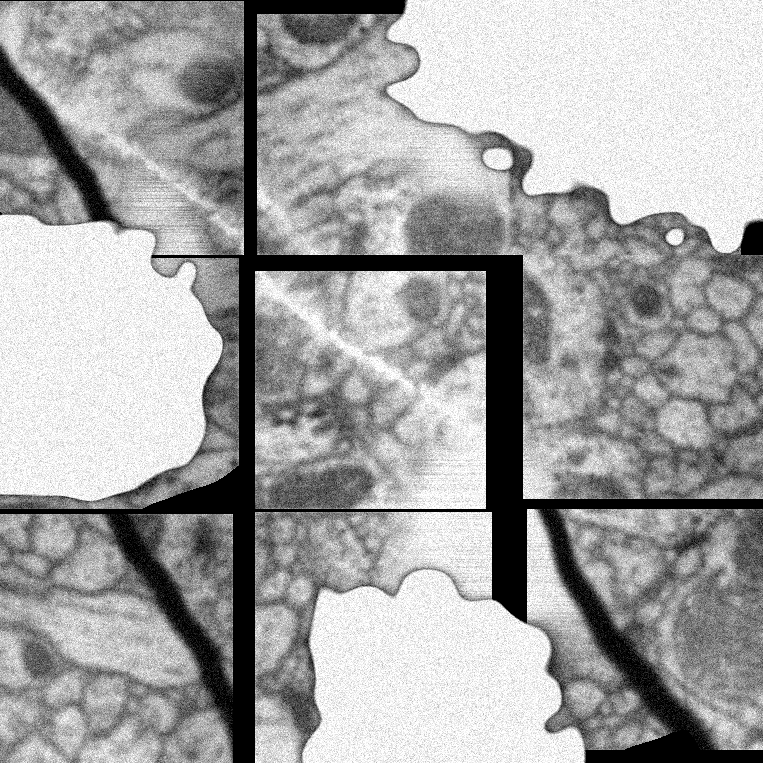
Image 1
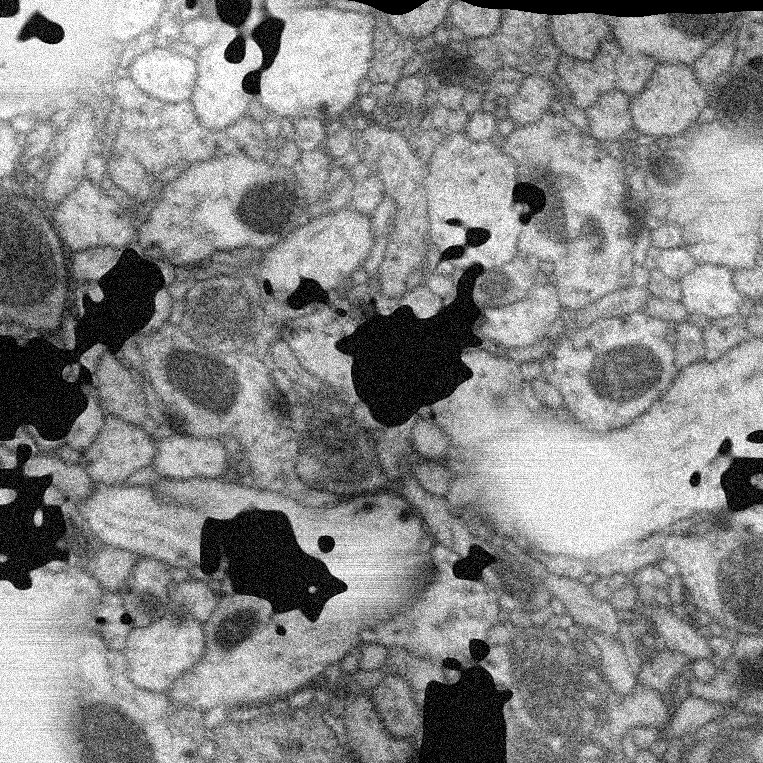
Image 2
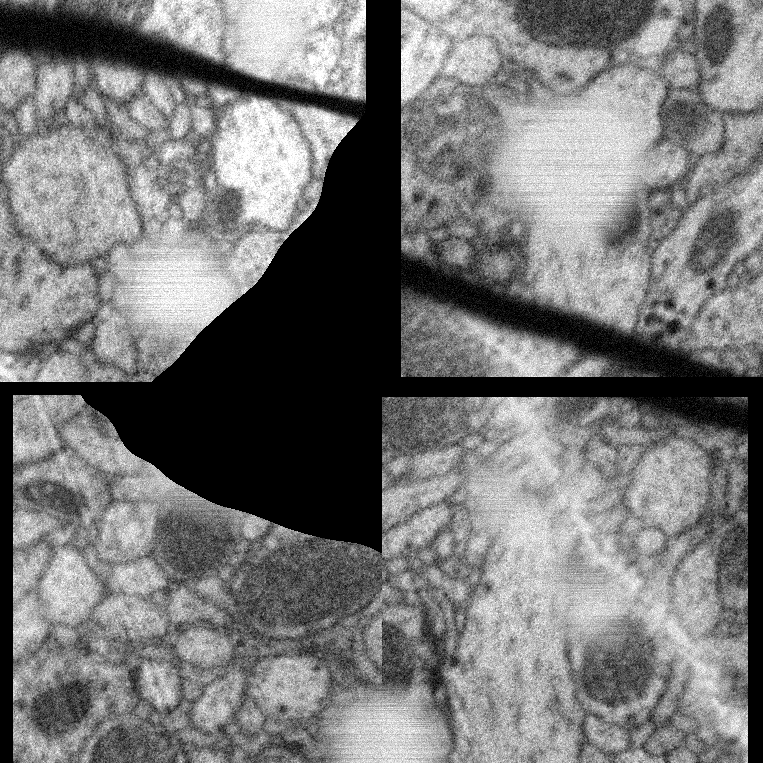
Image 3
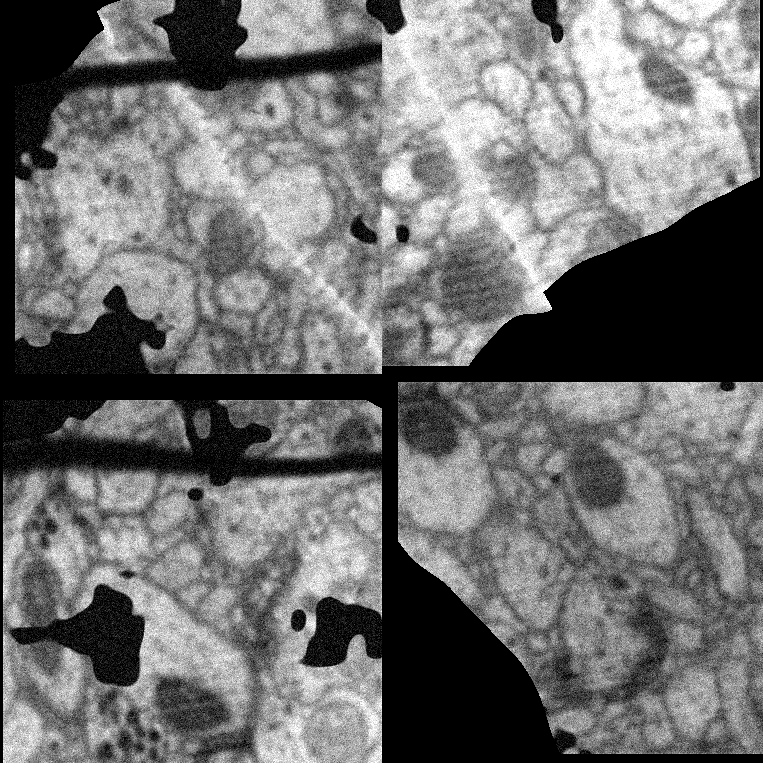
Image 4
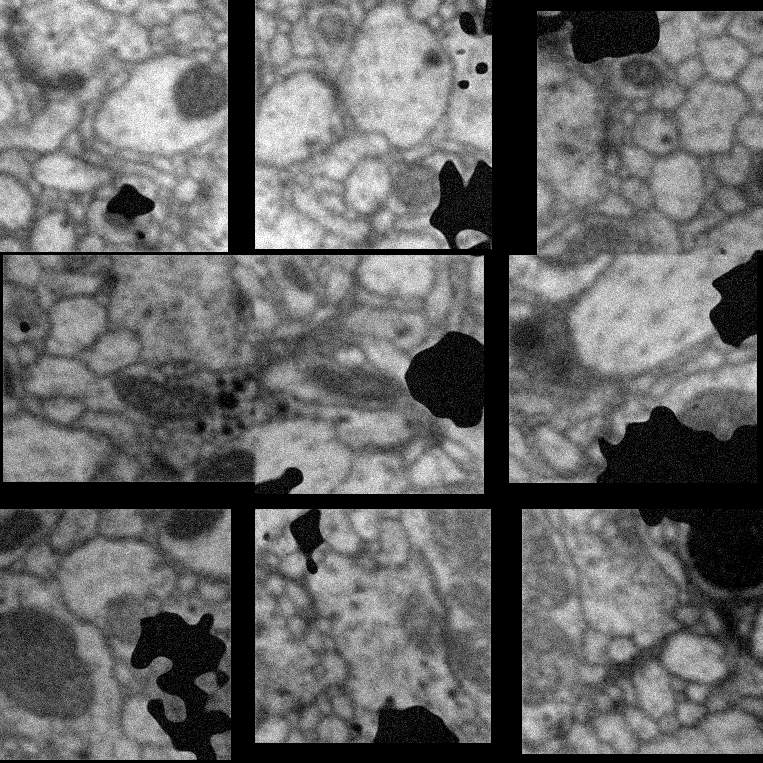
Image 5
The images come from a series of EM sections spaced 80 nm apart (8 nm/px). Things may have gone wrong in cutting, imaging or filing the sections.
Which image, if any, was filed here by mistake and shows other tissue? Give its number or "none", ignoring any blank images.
none

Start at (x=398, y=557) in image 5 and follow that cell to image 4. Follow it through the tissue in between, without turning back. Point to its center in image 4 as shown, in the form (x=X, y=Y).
(x=163, y=518)

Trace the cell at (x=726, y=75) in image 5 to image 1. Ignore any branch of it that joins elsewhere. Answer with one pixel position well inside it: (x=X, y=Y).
(x=731, y=297)

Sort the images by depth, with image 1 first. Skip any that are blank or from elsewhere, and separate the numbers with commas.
1, 2, 3, 5, 4

